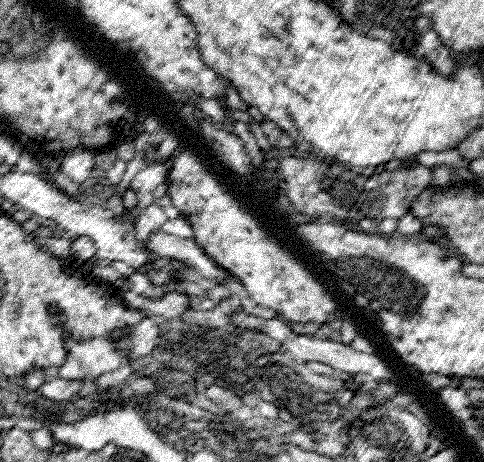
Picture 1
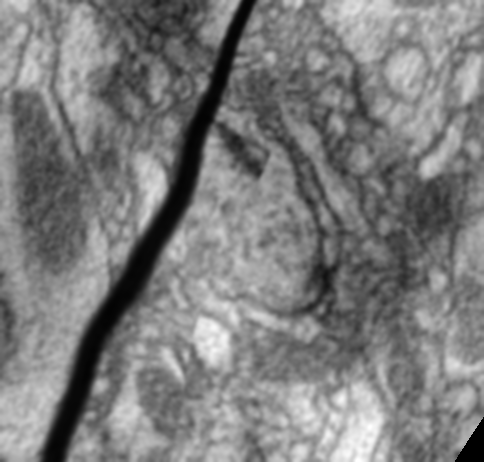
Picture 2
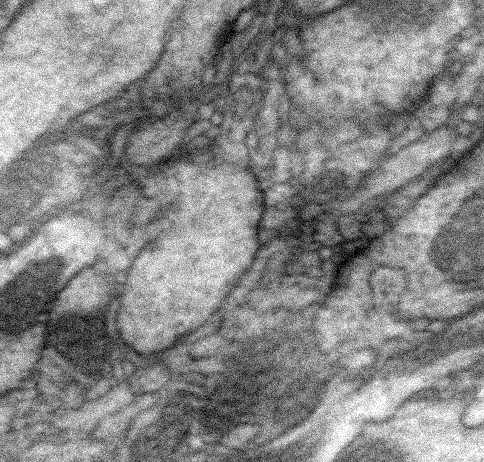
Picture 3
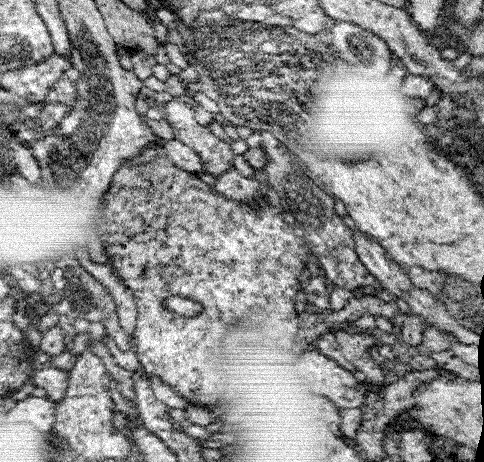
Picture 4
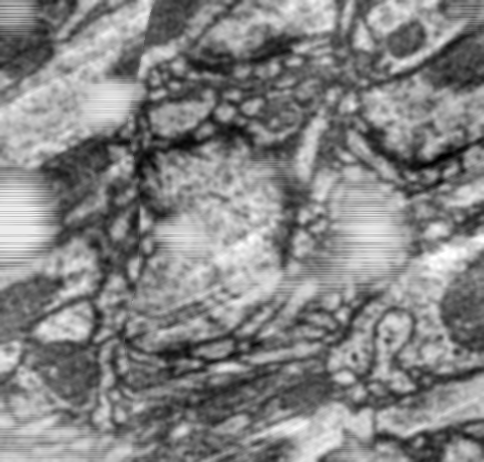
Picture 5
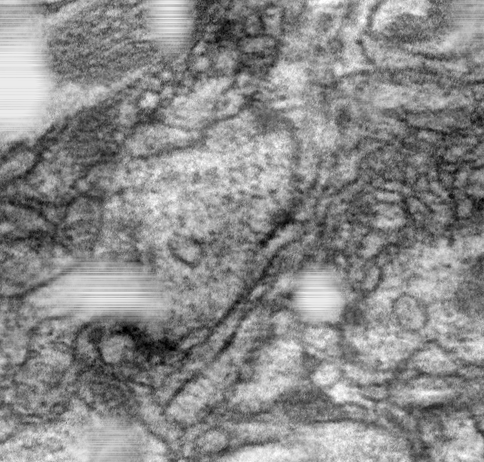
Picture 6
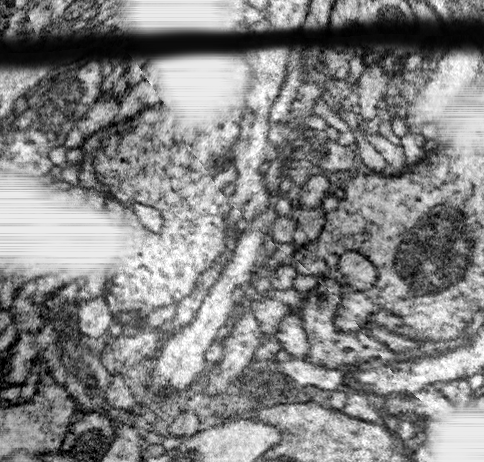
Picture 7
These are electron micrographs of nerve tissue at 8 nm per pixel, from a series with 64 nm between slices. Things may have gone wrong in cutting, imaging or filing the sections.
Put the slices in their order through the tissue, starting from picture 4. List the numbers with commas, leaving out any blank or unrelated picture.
4, 6, 7, 2, 5, 3, 1

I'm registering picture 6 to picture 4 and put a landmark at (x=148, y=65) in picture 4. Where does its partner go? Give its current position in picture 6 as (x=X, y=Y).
(x=265, y=11)

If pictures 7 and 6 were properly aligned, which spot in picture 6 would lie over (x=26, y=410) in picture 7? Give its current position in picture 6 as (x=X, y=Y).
(x=57, y=426)

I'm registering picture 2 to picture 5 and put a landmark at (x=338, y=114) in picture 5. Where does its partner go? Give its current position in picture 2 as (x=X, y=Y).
(x=205, y=68)

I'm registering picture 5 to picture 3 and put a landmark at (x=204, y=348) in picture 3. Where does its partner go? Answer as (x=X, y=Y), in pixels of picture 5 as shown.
(x=219, y=354)

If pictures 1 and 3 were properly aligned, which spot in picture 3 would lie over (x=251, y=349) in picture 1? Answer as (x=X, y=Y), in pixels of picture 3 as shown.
(x=211, y=376)

